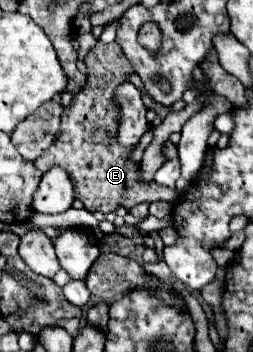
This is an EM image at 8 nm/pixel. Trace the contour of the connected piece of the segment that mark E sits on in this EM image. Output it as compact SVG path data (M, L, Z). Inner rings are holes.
M97 41L93 49L89 49L85 57L87 65L87 83L81 89L73 103L63 109L61 127L55 143L41 155L35 165L37 169L45 171L53 165L63 167L75 187L75 197L85 205L85 209L111 213L117 207L131 209L143 201L151 203L157 199L171 201L175 195L173 189L167 189L157 183L147 183L141 179L141 165L131 161L133 147L125 147L117 143L117 125L121 125L121 107L115 101L115 89L129 81L135 73L133 65L127 63L125 53L119 49L119 43L113 41L109 45ZM107 141L107 143L103 143Z

